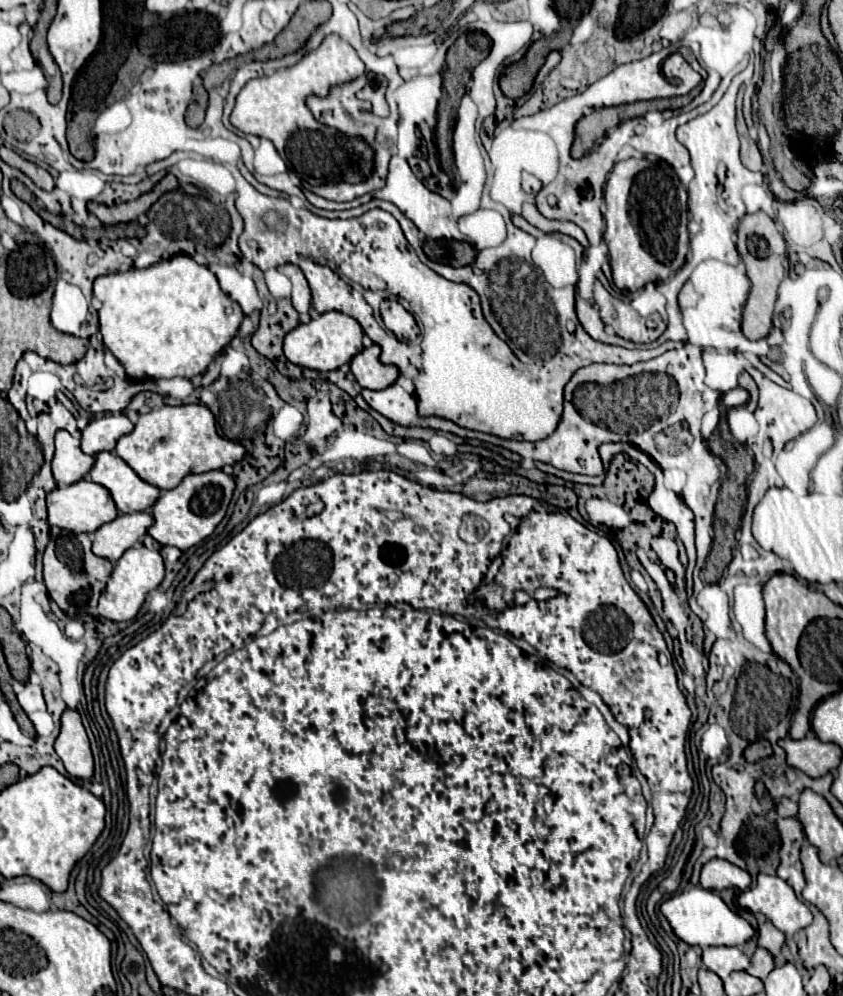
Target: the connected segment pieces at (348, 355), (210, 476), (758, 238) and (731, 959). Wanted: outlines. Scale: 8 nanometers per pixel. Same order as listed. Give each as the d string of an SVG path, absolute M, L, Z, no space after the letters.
M325 312L325 314L313 316L311 322L299 324L295 330L291 330L285 336L283 350L285 350L285 356L297 366L313 368L319 372L337 370L339 366L351 362L351 358L363 350L363 328L355 318L343 312Z
M223 470L187 474L177 488L165 490L159 496L159 500L153 504L155 524L149 528L149 534L163 546L169 544L179 550L187 550L195 546L203 538L211 536L217 524L223 520L229 502L233 498L233 490L235 490L235 480Z
M765 212L745 214L737 226L737 236L739 236L737 250L741 254L741 260L747 266L747 276L751 280L751 292L749 292L749 298L743 306L741 330L749 340L759 340L759 338L765 338L771 330L777 288L779 288L781 278L785 276L785 268L783 268L783 260L787 258L785 240L779 234L779 230L775 228L773 220Z
M715 946L703 950L703 964L713 970L719 978L727 978L735 970L747 970L751 962L739 948Z

